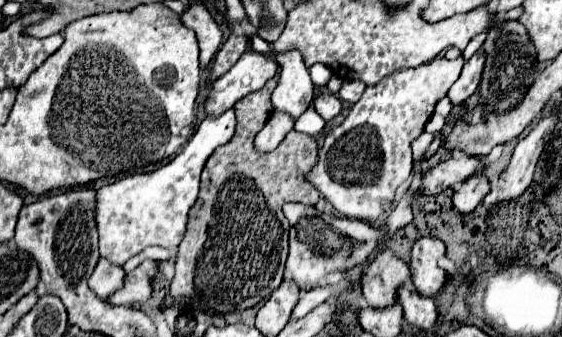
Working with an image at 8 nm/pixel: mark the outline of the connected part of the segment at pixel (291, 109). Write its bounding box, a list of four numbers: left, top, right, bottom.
[250,35,314,120]

